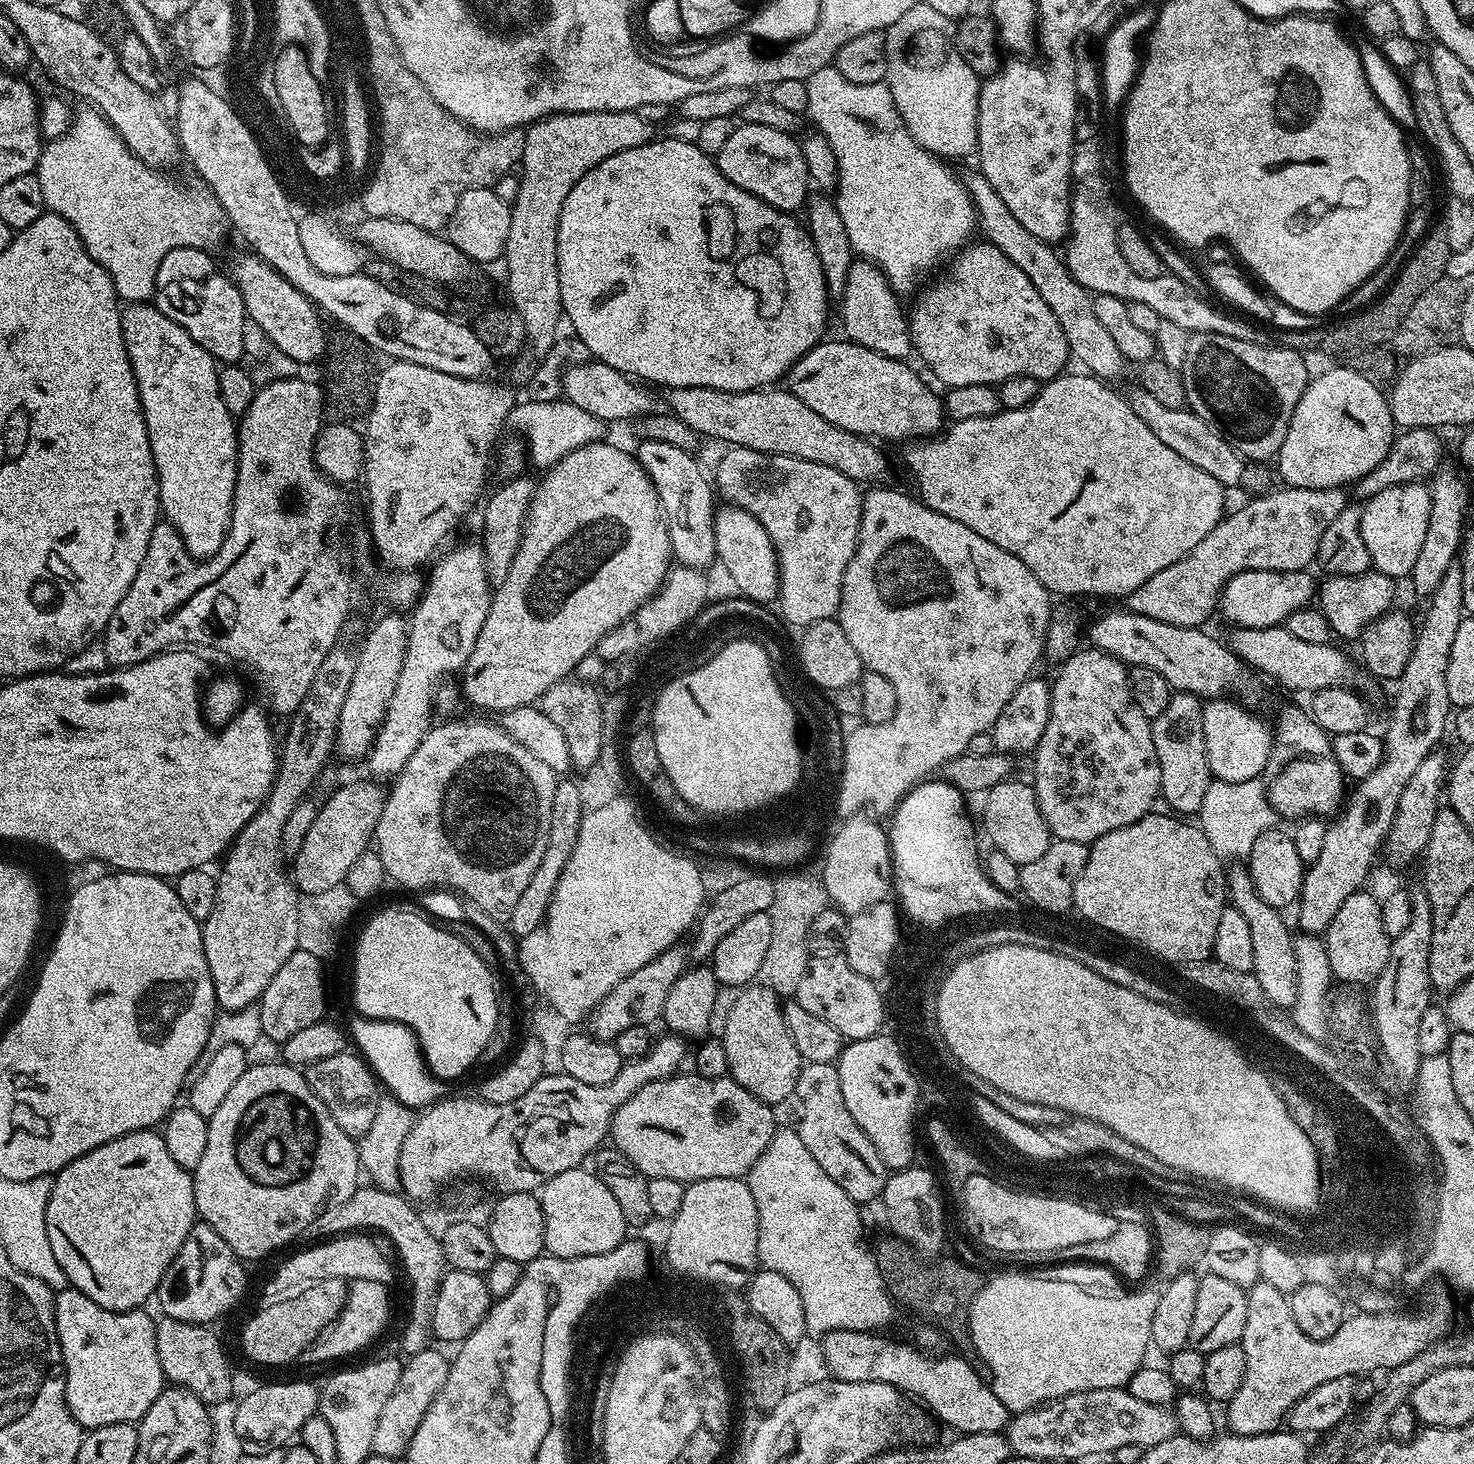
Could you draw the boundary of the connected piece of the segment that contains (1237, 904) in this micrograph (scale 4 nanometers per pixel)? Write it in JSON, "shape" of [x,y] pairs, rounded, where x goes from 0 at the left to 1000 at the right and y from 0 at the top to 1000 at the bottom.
{"shape":[[[844,592],[832,594],[832,612],[835,620],[839,620],[845,626],[845,630],[848,635],[848,641],[851,648],[849,666],[853,668],[856,676],[859,676],[859,682],[862,682],[862,684],[864,684],[870,689],[876,689],[881,679],[881,668],[878,654],[878,637],[874,635],[874,631],[871,629],[872,624],[856,616],[846,592]]]}

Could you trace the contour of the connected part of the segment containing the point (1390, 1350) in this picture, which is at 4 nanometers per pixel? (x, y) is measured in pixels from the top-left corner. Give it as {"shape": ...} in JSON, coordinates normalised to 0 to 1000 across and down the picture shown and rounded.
{"shape":[[[857,876],[851,877],[851,879],[846,880],[847,884],[847,891],[845,892],[845,908],[843,908],[843,914],[841,915],[841,919],[843,919],[843,922],[845,925],[845,939],[843,941],[843,947],[840,947],[840,952],[837,952],[837,955],[836,956],[832,957],[832,962],[833,962],[833,975],[832,977],[835,979],[836,981],[850,981],[851,980],[859,980],[860,978],[866,977],[872,972],[874,964],[878,960],[878,958],[881,958],[881,955],[883,955],[886,952],[889,952],[889,949],[891,949],[891,947],[897,947],[897,944],[902,944],[904,941],[913,941],[914,940],[919,940],[921,941],[925,941],[926,939],[931,939],[928,937],[934,937],[937,934],[937,936],[941,936],[942,934],[945,934],[946,933],[948,933],[951,930],[954,930],[956,928],[959,928],[959,925],[962,925],[962,922],[967,922],[967,919],[970,919],[973,917],[976,917],[978,915],[979,913],[983,912],[986,909],[985,907],[985,898],[987,898],[988,893],[985,891],[985,885],[986,883],[984,882],[980,883],[980,878],[977,876],[972,876],[971,878],[972,880],[969,880],[966,883],[963,885],[963,891],[961,892],[959,896],[949,896],[949,895],[945,895],[943,896],[936,896],[935,898],[929,898],[929,896],[923,896],[921,895],[919,897],[920,899],[915,898],[910,903],[910,906],[908,906],[908,908],[905,908],[905,911],[902,911],[902,914],[897,914],[896,915],[892,915],[891,914],[886,914],[886,911],[883,911],[883,908],[881,908],[881,903],[878,903],[878,898],[877,897],[877,893],[874,891],[874,885],[870,883],[868,883],[867,881],[864,881],[864,878],[862,878],[861,877],[858,877]]]}

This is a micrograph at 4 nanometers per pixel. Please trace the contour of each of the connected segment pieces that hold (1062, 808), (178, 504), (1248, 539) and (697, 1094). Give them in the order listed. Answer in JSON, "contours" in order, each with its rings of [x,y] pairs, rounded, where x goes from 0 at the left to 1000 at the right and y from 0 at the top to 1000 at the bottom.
{"contours":[[[[740,441],[733,442],[727,446],[724,451],[718,454],[719,460],[716,464],[713,465],[714,479],[712,480],[712,493],[710,493],[710,499],[704,507],[700,519],[700,531],[699,535],[703,539],[704,551],[707,553],[707,557],[711,564],[712,569],[716,573],[723,575],[734,575],[740,578],[743,574],[748,572],[748,570],[753,570],[753,567],[761,567],[761,564],[767,564],[772,561],[776,557],[782,554],[782,548],[787,544],[787,524],[786,523],[786,512],[783,512],[783,504],[782,503],[782,492],[772,485],[772,480],[769,480],[767,466],[765,465],[766,457],[757,448],[750,447],[746,443]]],[[[90,206],[86,208],[81,214],[83,220],[83,228],[85,234],[85,239],[88,245],[88,250],[91,253],[91,258],[94,264],[95,270],[95,277],[98,281],[98,288],[99,294],[102,299],[102,307],[104,310],[104,318],[106,319],[106,326],[109,330],[109,349],[111,355],[113,357],[117,358],[119,363],[123,367],[126,376],[134,381],[140,381],[145,380],[151,373],[151,370],[155,367],[155,360],[157,358],[157,341],[159,340],[159,332],[160,331],[160,316],[161,314],[161,290],[159,286],[159,282],[153,280],[153,275],[151,275],[151,269],[148,266],[148,249],[144,243],[121,220],[115,220],[110,212],[107,212],[103,206]]],[[[868,332],[866,336],[860,336],[850,338],[843,348],[831,352],[805,381],[799,381],[796,387],[791,387],[791,389],[786,389],[783,395],[775,398],[772,403],[764,408],[765,417],[794,428],[813,429],[826,420],[828,406],[834,395],[845,389],[885,390],[887,385],[892,383],[897,365],[910,351],[916,339],[912,333],[891,335]]],[[[457,734],[451,738],[444,738],[419,755],[415,762],[414,771],[415,783],[419,784],[440,806],[444,805],[457,805],[465,810],[478,806],[479,805],[505,805],[507,800],[514,794],[514,791],[524,779],[528,766],[524,755],[517,753],[501,742],[496,735],[490,736],[476,736],[472,734],[461,735]]]]}

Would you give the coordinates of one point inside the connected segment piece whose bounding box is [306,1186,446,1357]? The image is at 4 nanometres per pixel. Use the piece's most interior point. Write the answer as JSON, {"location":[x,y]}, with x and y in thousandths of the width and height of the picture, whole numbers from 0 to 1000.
{"location":[284,854]}

